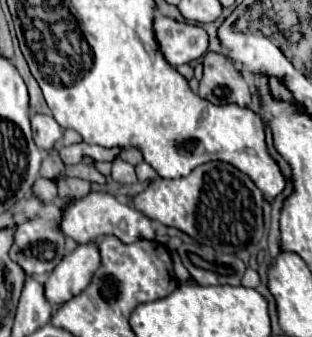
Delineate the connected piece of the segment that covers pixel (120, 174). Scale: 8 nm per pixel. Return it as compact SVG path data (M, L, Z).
M115 160L113 162L113 170L111 170L111 178L115 182L121 182L121 184L133 184L137 182L137 176L135 176L135 168L123 160Z

